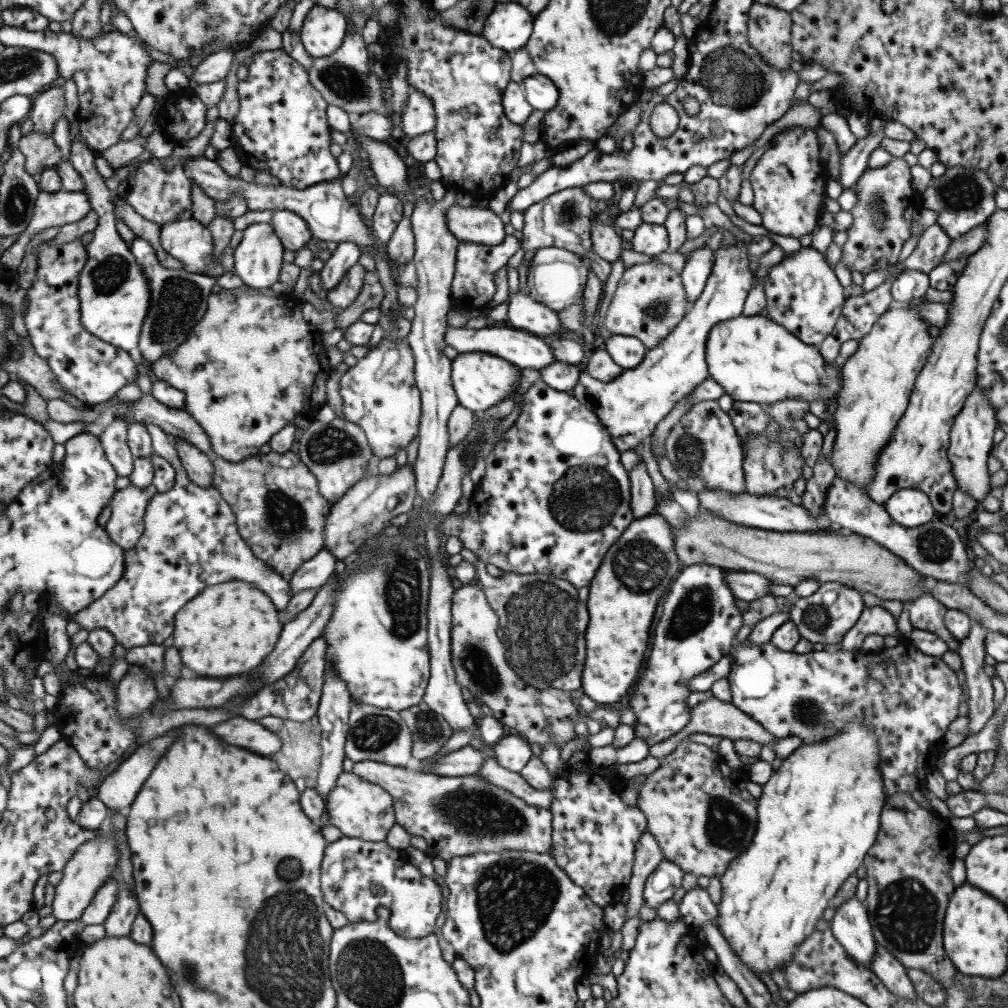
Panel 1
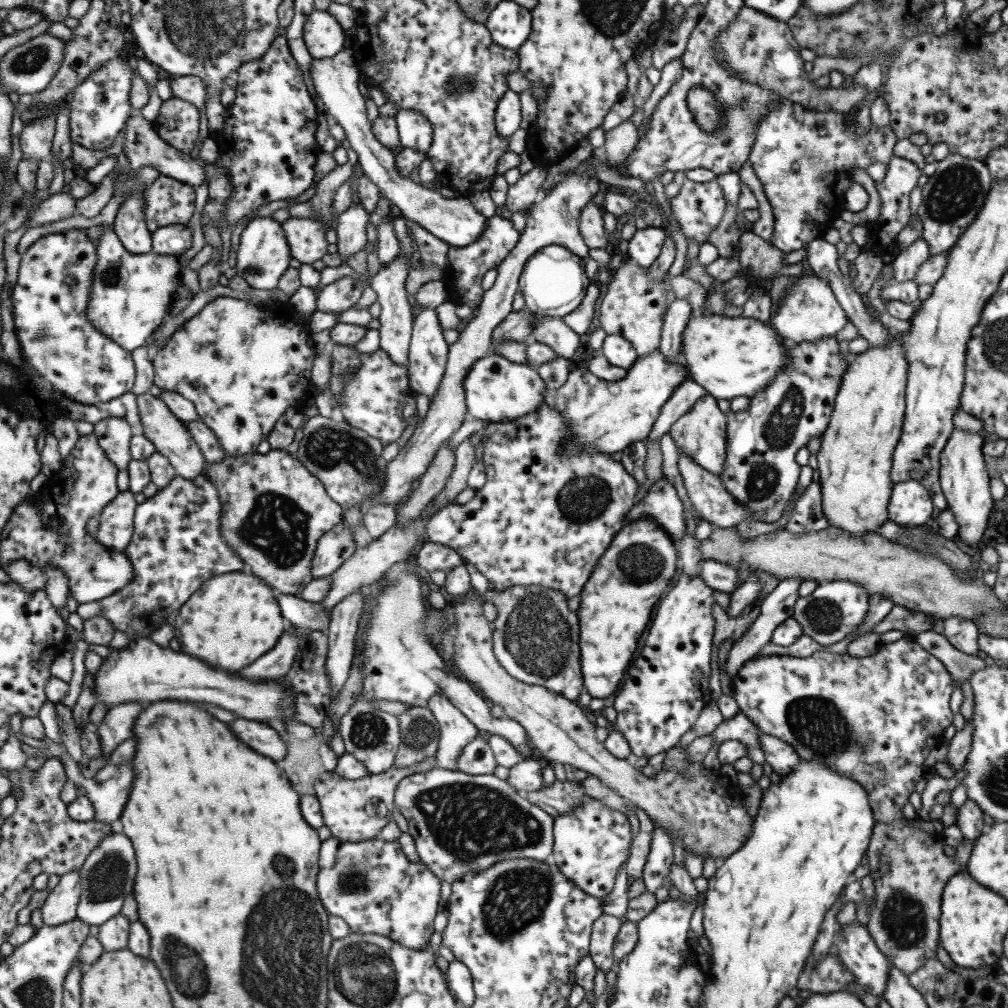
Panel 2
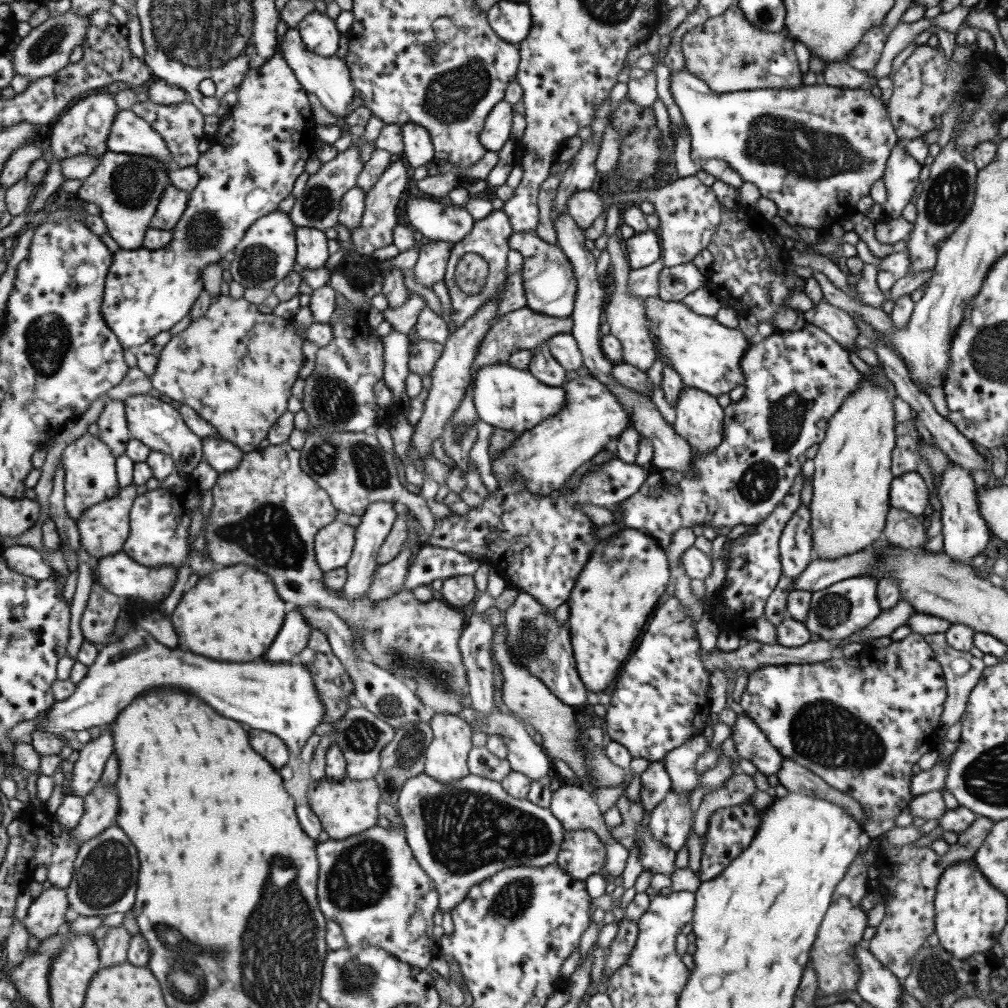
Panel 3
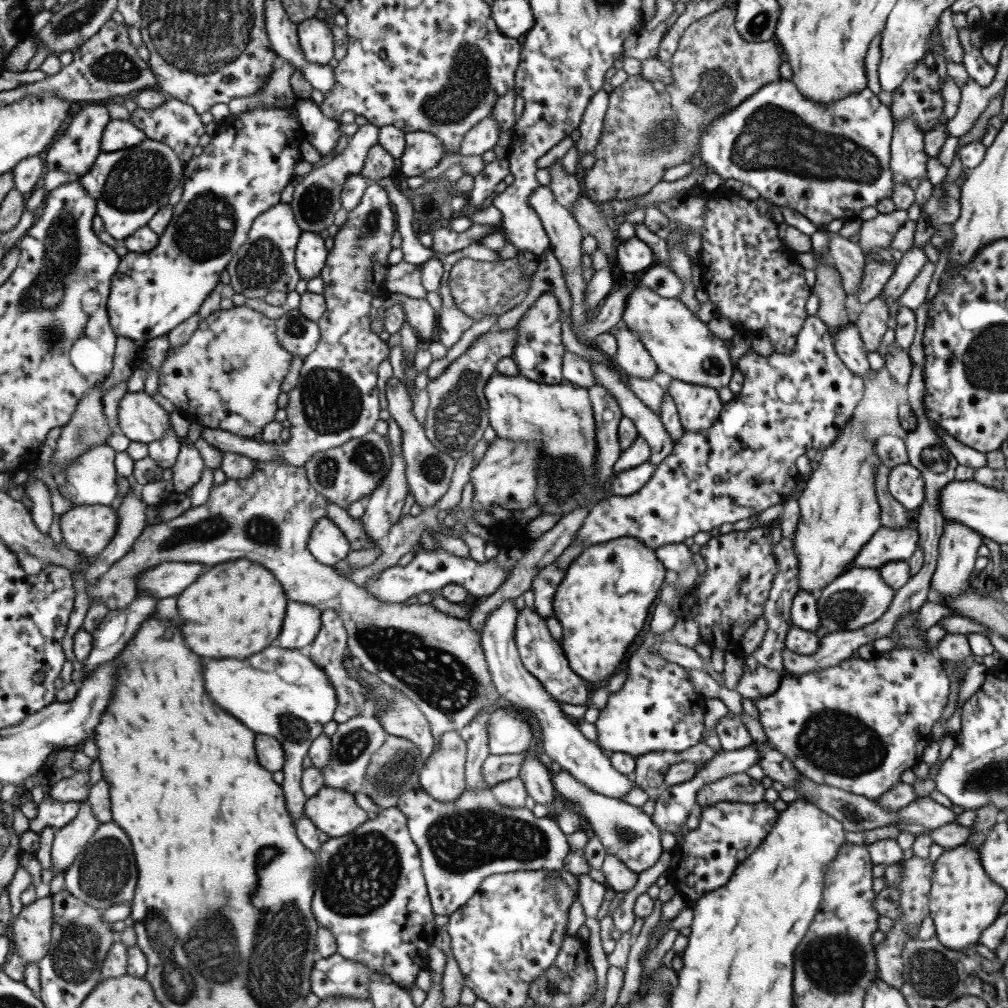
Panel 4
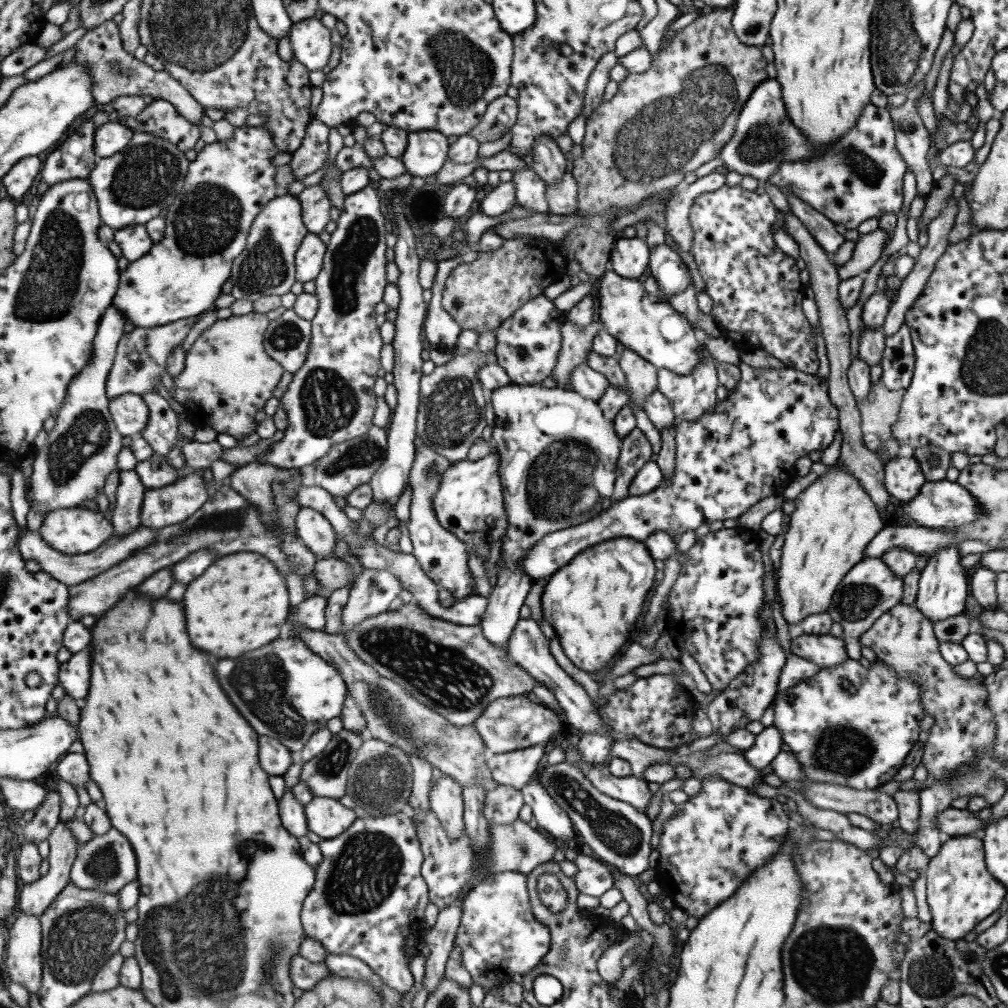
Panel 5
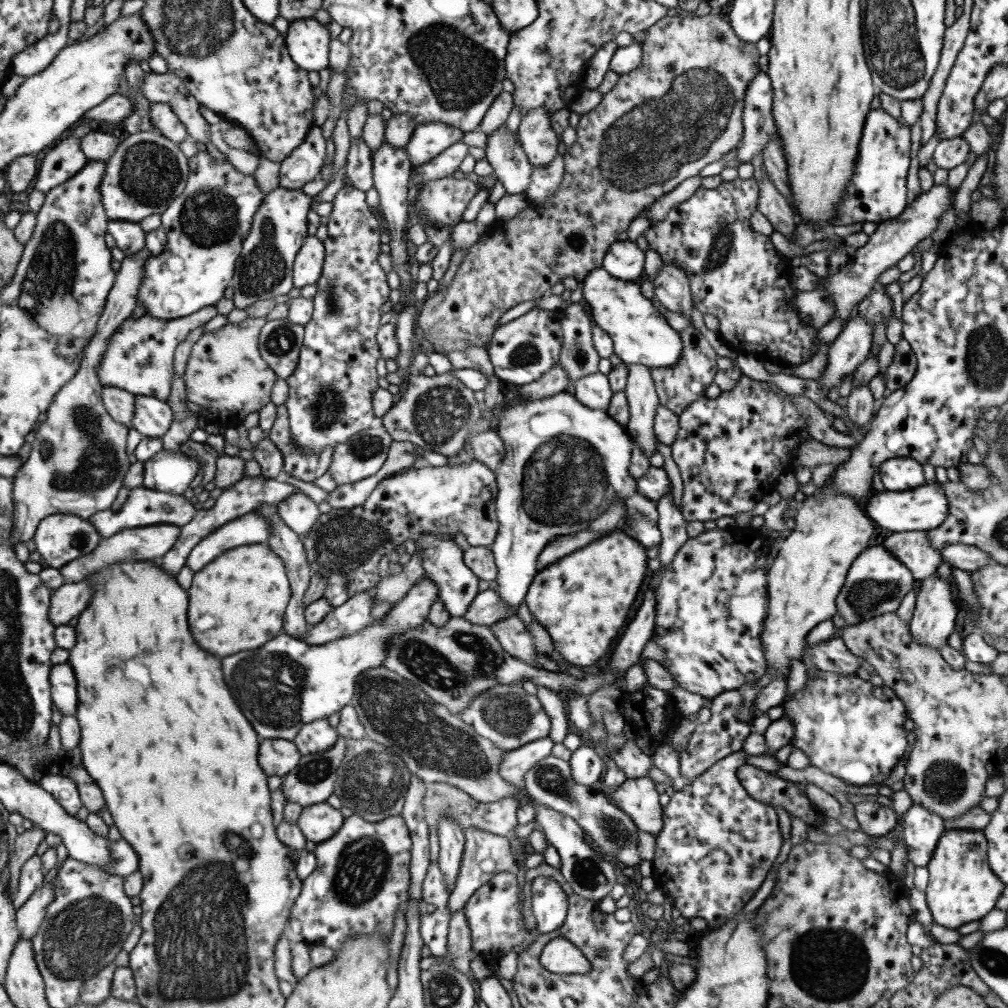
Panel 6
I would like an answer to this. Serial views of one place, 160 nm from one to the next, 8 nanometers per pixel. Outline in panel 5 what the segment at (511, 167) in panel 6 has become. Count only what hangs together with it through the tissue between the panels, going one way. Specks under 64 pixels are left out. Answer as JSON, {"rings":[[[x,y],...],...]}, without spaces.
{"rings":[[[531,169],[513,172],[510,180],[513,183],[515,200],[519,206],[531,210],[532,213],[545,213],[549,215],[549,207],[545,203],[546,185]]]}

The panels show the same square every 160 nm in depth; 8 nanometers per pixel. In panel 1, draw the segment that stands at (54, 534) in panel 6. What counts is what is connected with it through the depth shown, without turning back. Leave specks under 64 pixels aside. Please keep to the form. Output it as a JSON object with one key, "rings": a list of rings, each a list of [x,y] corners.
{"rings":[[[130,484],[127,488],[118,490],[112,498],[109,504],[112,514],[105,527],[109,536],[125,551],[135,547],[144,535],[148,504],[157,493],[155,485],[139,488]]]}

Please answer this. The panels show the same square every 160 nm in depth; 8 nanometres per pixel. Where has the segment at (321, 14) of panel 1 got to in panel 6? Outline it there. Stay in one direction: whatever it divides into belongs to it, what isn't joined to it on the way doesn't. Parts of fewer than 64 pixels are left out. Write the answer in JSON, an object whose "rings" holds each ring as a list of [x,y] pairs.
{"rings":[[[314,18],[292,21],[286,44],[292,59],[306,71],[321,72],[331,64],[331,32]]]}

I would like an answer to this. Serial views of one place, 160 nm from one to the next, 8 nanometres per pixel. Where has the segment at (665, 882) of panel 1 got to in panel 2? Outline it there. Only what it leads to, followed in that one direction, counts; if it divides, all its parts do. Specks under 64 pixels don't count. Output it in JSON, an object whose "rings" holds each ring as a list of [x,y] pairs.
{"rings":[[[653,824],[653,832],[649,843],[649,852],[645,859],[641,880],[648,893],[659,889],[661,882],[668,878],[668,870],[672,863],[672,838],[670,834],[661,827]]]}

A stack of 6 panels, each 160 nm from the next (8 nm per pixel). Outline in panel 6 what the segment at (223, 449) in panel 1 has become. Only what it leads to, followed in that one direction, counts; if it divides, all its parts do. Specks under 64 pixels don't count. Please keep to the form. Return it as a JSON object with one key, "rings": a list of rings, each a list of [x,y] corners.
{"rings":[[[247,317],[240,323],[227,323],[225,326],[205,333],[194,346],[184,379],[186,380],[187,400],[203,407],[209,414],[207,420],[224,428],[240,424],[249,414],[260,411],[272,402],[272,390],[276,386],[278,376],[261,356],[260,334],[266,325],[267,318]]]}

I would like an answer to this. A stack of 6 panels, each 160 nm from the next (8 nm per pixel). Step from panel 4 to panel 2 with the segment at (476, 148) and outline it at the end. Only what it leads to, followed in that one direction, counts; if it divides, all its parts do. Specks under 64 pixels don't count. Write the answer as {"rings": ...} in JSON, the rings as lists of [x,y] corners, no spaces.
{"rings":[[[507,89],[497,101],[493,115],[496,134],[504,138],[511,136],[519,128],[520,114],[518,93]]]}

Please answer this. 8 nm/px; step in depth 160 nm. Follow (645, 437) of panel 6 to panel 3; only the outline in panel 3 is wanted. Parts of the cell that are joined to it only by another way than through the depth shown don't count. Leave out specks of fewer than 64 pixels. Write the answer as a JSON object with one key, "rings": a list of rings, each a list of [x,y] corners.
{"rings":[[[615,235],[607,238],[606,251],[610,260],[609,278],[612,280],[615,287],[611,300],[607,302],[605,307],[605,320],[609,326],[609,334],[617,338],[621,345],[622,362],[640,369],[641,372],[646,372],[646,369],[653,364],[654,343],[652,337],[648,333],[648,320],[645,318],[645,299],[641,297],[631,297],[626,289],[628,283],[628,272],[632,271],[628,267],[626,256],[621,251],[619,240]]]}

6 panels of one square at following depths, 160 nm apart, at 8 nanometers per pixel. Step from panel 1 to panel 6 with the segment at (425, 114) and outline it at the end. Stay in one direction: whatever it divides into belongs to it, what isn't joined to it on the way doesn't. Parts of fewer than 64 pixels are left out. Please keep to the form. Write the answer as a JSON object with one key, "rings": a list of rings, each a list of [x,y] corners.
{"rings":[[[437,121],[416,125],[411,138],[404,146],[412,167],[423,166],[429,160],[451,147],[453,143],[462,137],[462,131],[454,126]]]}

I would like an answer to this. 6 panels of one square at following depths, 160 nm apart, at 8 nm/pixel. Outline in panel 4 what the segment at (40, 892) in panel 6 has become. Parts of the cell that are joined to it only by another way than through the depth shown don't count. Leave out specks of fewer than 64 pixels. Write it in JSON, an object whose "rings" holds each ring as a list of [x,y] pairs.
{"rings":[[[86,801],[80,805],[79,814],[73,822],[61,828],[54,828],[51,870],[66,873],[101,825],[102,822],[93,814],[92,804]]]}

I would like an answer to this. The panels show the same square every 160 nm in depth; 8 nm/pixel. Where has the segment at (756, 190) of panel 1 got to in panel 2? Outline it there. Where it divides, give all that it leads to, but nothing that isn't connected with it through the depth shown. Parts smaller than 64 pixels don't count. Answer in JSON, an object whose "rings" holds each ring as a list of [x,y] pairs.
{"rings":[[[781,99],[778,105],[771,107],[756,126],[753,142],[750,146],[747,162],[763,187],[763,194],[771,206],[773,233],[771,245],[781,252],[799,250],[804,244],[822,236],[832,228],[833,221],[845,210],[843,195],[851,185],[851,169],[867,169],[871,162],[888,162],[894,157],[892,150],[897,137],[887,124],[878,129],[873,121],[869,129],[859,136],[855,135],[855,115],[848,122],[846,112],[834,110],[809,110],[802,104]]]}

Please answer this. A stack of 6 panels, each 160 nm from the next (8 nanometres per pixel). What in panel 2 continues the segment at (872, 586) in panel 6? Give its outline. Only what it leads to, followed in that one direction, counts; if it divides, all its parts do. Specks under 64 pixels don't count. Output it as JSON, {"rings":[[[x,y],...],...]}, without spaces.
{"rings":[[[844,580],[819,582],[807,596],[802,596],[794,602],[794,607],[789,611],[797,624],[802,628],[802,634],[809,636],[819,645],[829,646],[842,640],[847,634],[853,632],[864,621],[868,607],[868,594],[857,583]]]}

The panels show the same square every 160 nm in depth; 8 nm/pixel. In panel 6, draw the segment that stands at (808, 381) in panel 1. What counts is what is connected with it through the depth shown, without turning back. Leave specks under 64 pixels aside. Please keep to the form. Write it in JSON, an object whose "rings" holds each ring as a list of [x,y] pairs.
{"rings":[[[599,267],[589,271],[580,283],[581,303],[586,306],[593,324],[610,336],[612,340],[612,353],[618,356],[622,363],[642,364],[652,369],[655,367],[671,366],[680,359],[682,346],[679,333],[666,323],[661,313],[662,309],[641,295],[638,281],[617,280],[609,276],[606,270]]]}

